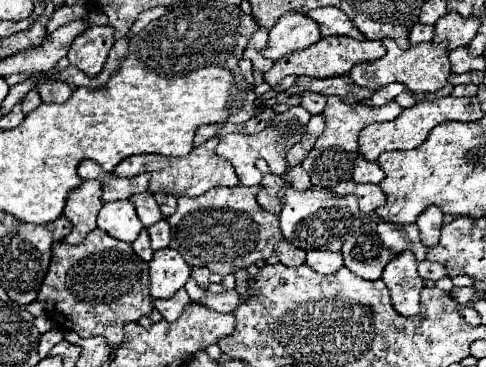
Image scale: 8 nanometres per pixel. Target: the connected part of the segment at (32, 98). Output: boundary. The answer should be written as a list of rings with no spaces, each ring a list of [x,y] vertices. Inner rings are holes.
[[[31,89],[27,95],[25,95],[25,99],[23,99],[23,103],[21,103],[21,107],[23,107],[23,113],[25,115],[29,115],[35,107],[39,107],[41,105],[41,97],[39,97],[39,93],[37,93],[37,89]]]

